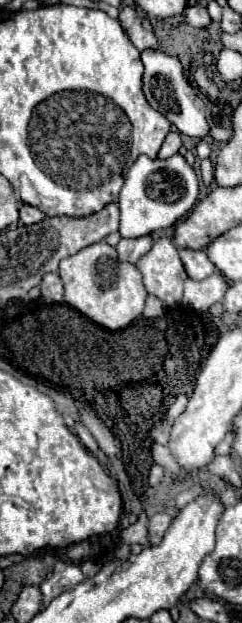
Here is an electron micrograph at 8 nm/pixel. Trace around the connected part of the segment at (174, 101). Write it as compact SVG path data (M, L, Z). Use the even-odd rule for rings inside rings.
M157 49L157 51L141 53L141 61L145 67L143 91L145 91L145 97L151 103L151 107L159 109L159 113L163 113L179 129L179 133L189 135L189 137L197 137L197 139L209 137L211 125L207 123L207 117L205 117L205 103L195 93L195 89L189 85L189 81L185 79L179 59Z

